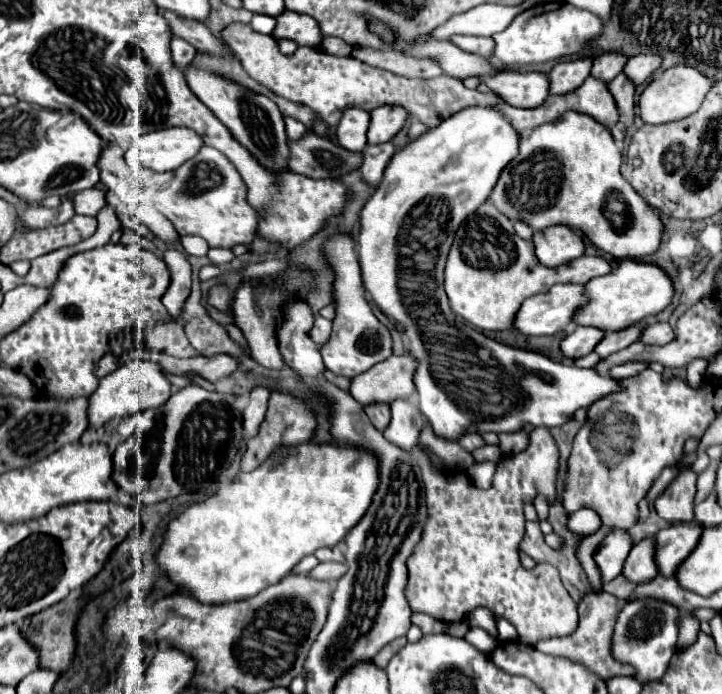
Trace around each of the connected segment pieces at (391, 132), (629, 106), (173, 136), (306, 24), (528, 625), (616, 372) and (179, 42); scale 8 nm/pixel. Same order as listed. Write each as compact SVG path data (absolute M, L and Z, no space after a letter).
M381 106L371 112L371 126L367 132L369 144L389 142L407 122L409 112L403 106Z
M619 74L615 80L611 80L611 84L609 84L609 90L611 90L611 94L613 94L613 98L615 98L615 102L617 102L617 106L619 106L619 110L621 110L621 114L623 114L623 118L627 120L627 126L631 126L633 124L633 116L635 116L635 112L633 112L633 106L635 106L635 84L633 84L633 80L629 80L625 74Z
M185 126L155 130L137 138L125 152L125 162L131 168L147 166L155 172L175 170L191 160L203 146L201 136Z
M283 10L277 16L277 24L271 36L277 40L281 38L293 40L297 46L319 46L321 44L317 22L313 22L313 18L309 18L307 14L299 14L291 10Z
M535 428L529 440L531 442L525 452L515 456L505 456L497 464L497 472L489 490L473 488L467 476L461 476L461 482L453 482L455 480L453 476L445 476L431 466L427 454L419 448L419 444L413 448L413 454L419 460L423 482L427 488L427 522L423 524L421 530L421 542L407 558L409 574L407 574L405 598L413 612L429 614L441 622L459 622L471 610L483 606L489 608L493 614L509 620L515 626L519 640L531 646L537 640L567 636L569 630L577 628L579 624L577 604L563 588L558 570L550 564L543 563L538 563L536 568L527 570L519 562L519 542L523 540L525 534L523 504L533 502L537 492L545 494L547 500L551 502L555 498L555 478L559 470L559 462L557 462L559 452L549 430Z
M625 362L625 364L619 364L619 366L613 366L609 374L613 374L613 378L629 378L629 376L637 376L641 374L645 368L649 368L649 362Z
M173 36L173 38L171 38L171 56L173 56L173 62L175 62L179 68L183 68L183 66L187 66L189 62L193 62L193 58L195 58L195 48L189 46L189 42L185 42L183 38Z

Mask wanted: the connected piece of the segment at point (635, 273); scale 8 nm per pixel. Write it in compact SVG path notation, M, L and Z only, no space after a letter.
M623 260L617 270L593 278L585 284L589 290L589 308L577 316L577 324L581 326L597 326L605 332L623 330L625 326L637 324L649 316L659 314L665 310L675 294L673 280L667 276L667 272L655 264L649 262L637 262L637 260Z

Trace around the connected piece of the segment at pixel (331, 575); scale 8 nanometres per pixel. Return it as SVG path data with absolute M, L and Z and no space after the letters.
M325 562L325 564L319 564L309 576L317 578L317 580L339 580L343 574L345 574L345 564Z

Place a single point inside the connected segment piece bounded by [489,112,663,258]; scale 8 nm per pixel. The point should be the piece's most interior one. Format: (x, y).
(567, 172)

